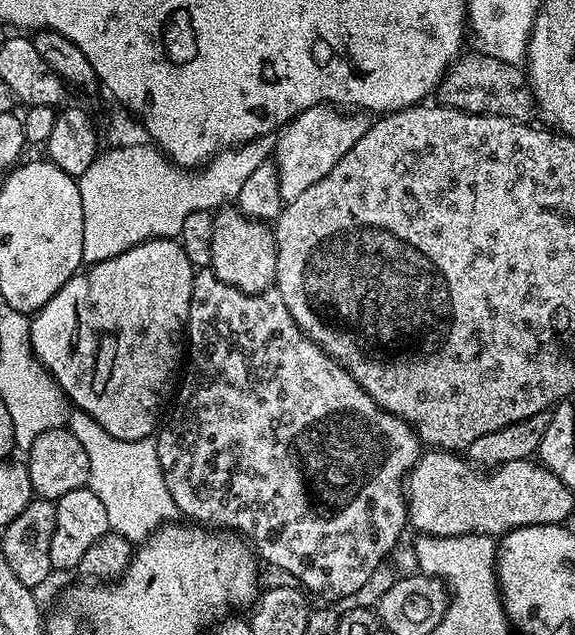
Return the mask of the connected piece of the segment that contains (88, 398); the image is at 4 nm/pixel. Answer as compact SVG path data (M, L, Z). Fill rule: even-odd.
M175 238L148 239L144 243L126 249L126 253L118 253L100 263L91 264L87 269L73 275L70 281L66 281L66 285L62 285L62 289L58 289L58 293L54 293L54 297L50 297L50 301L46 301L43 309L31 316L32 352L36 354L40 364L52 374L52 380L63 389L73 407L79 407L88 416L94 417L94 421L98 421L98 425L102 425L102 429L106 429L110 437L122 441L138 441L149 438L161 426L162 416L177 390L178 380L182 375L182 364L186 359L186 328L190 313L193 274L194 268L190 257L186 257L186 253Z

